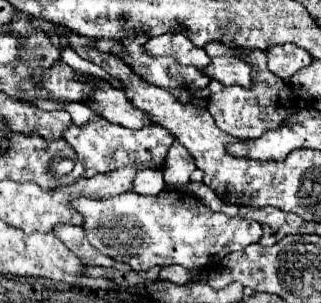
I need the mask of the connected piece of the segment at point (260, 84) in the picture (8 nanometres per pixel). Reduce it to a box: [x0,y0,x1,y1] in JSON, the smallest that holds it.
[207,49,299,139]

